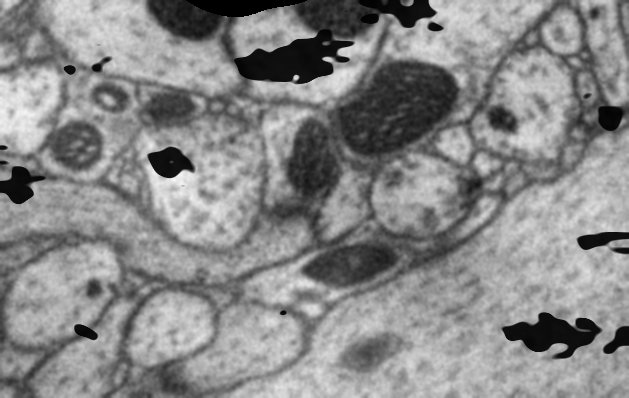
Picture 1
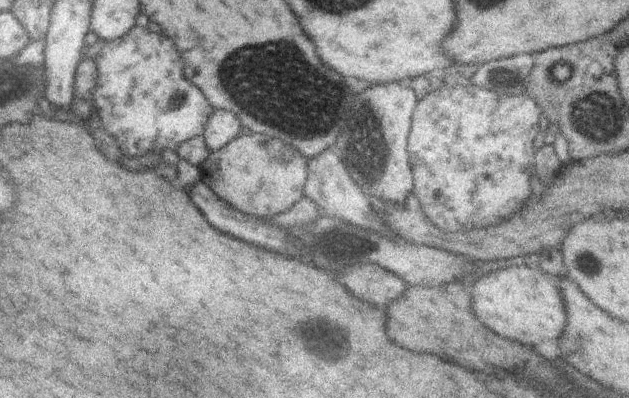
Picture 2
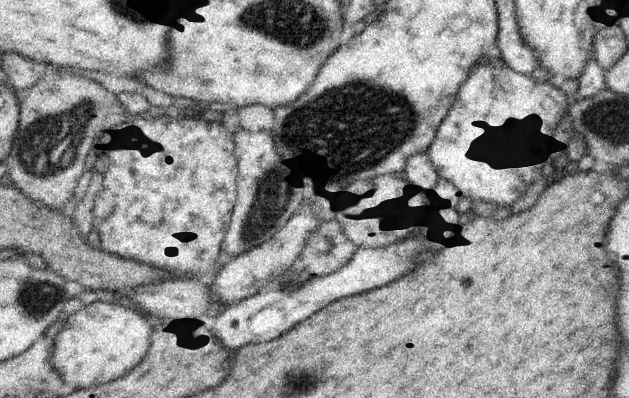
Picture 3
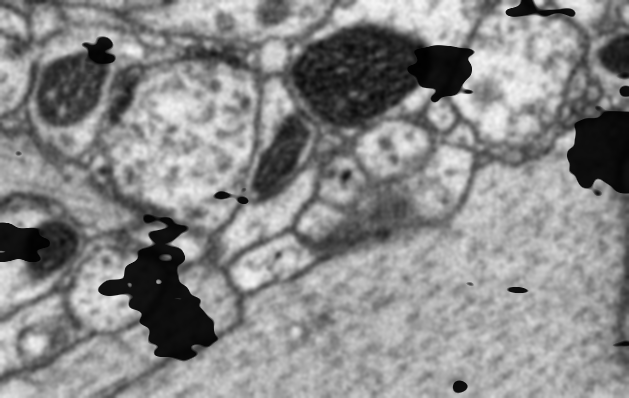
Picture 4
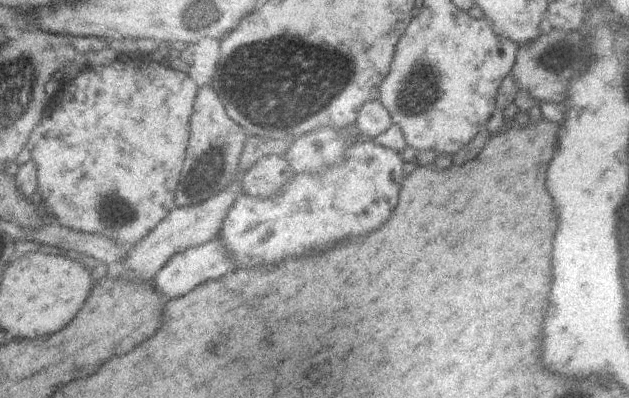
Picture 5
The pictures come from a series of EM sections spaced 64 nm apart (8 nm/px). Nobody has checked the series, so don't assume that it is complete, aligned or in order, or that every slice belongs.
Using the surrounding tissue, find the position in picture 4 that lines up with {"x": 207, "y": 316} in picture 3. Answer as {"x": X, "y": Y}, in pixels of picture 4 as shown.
{"x": 228, "y": 256}

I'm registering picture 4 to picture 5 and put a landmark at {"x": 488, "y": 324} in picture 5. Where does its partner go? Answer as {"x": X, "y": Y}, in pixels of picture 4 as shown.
{"x": 556, "y": 323}

